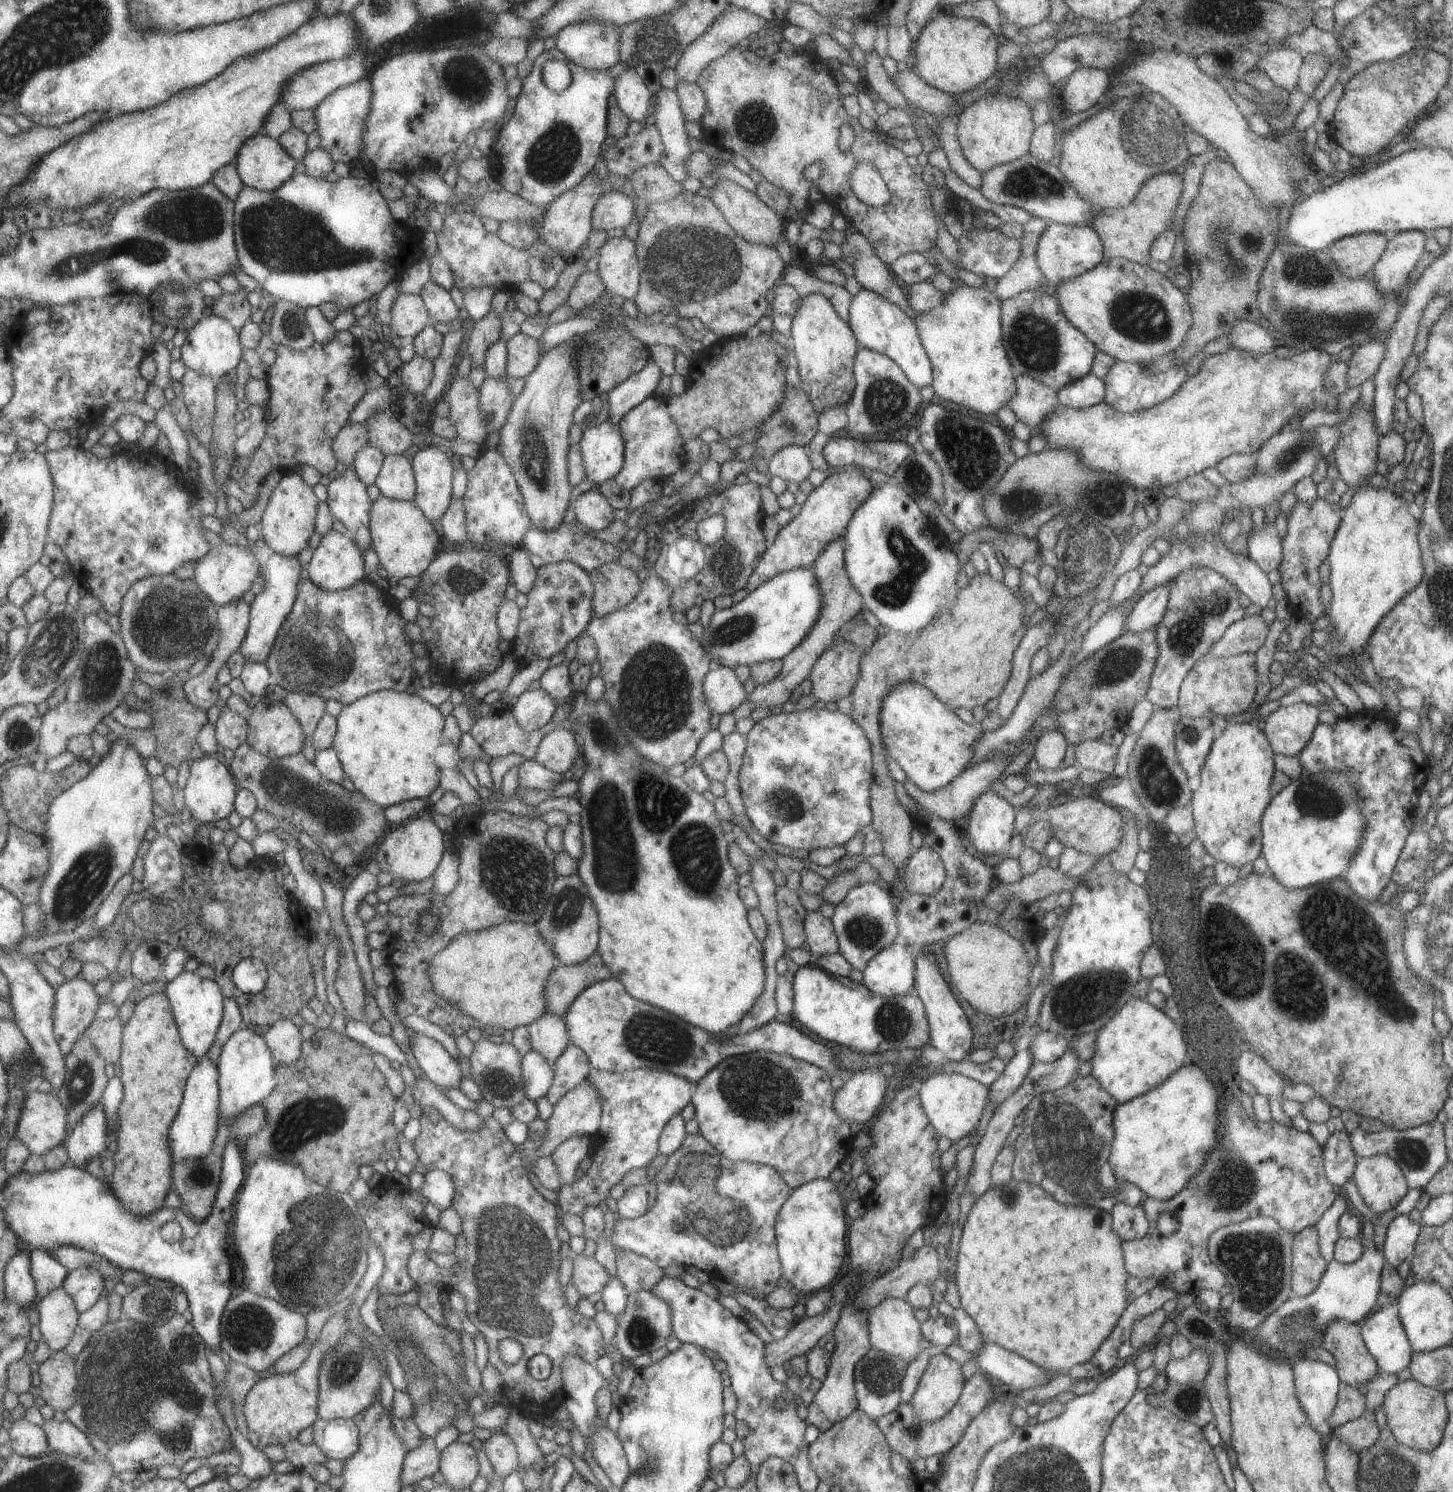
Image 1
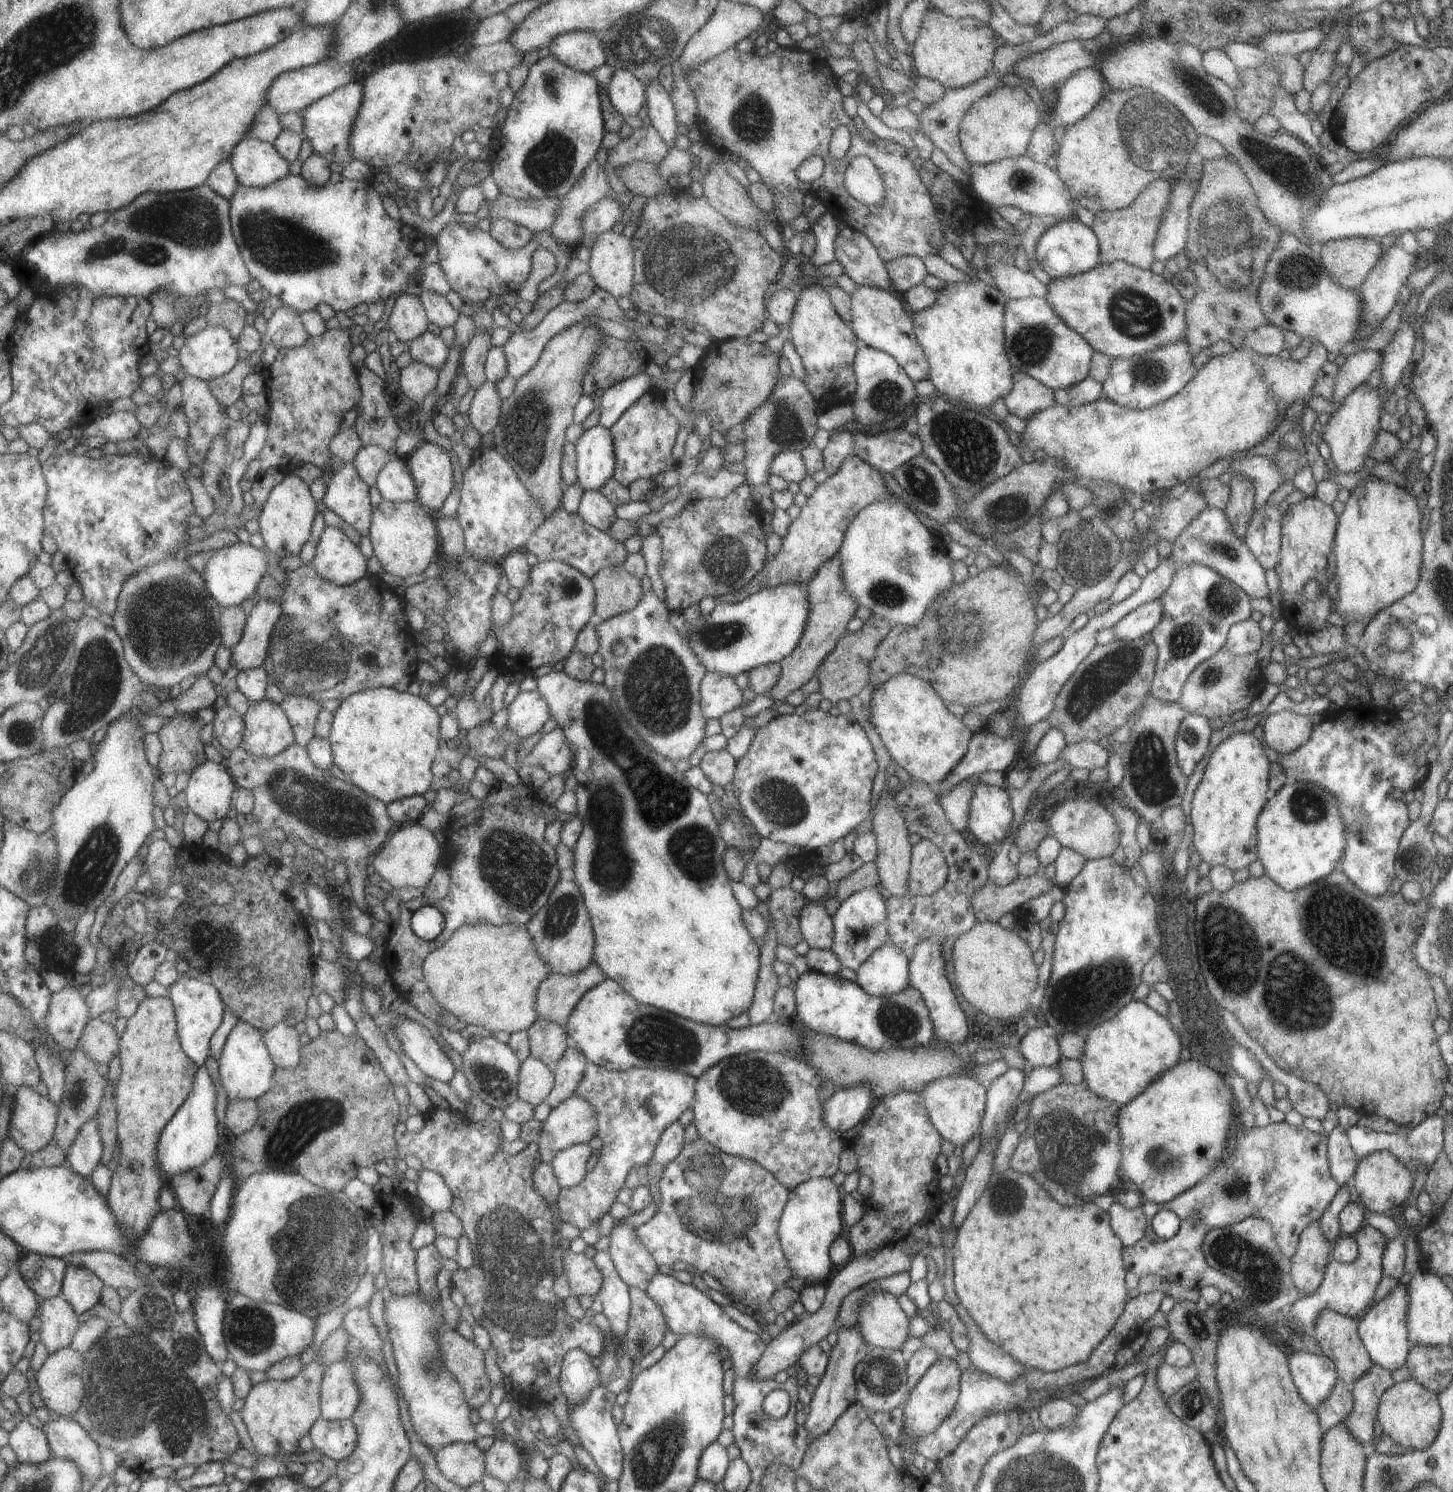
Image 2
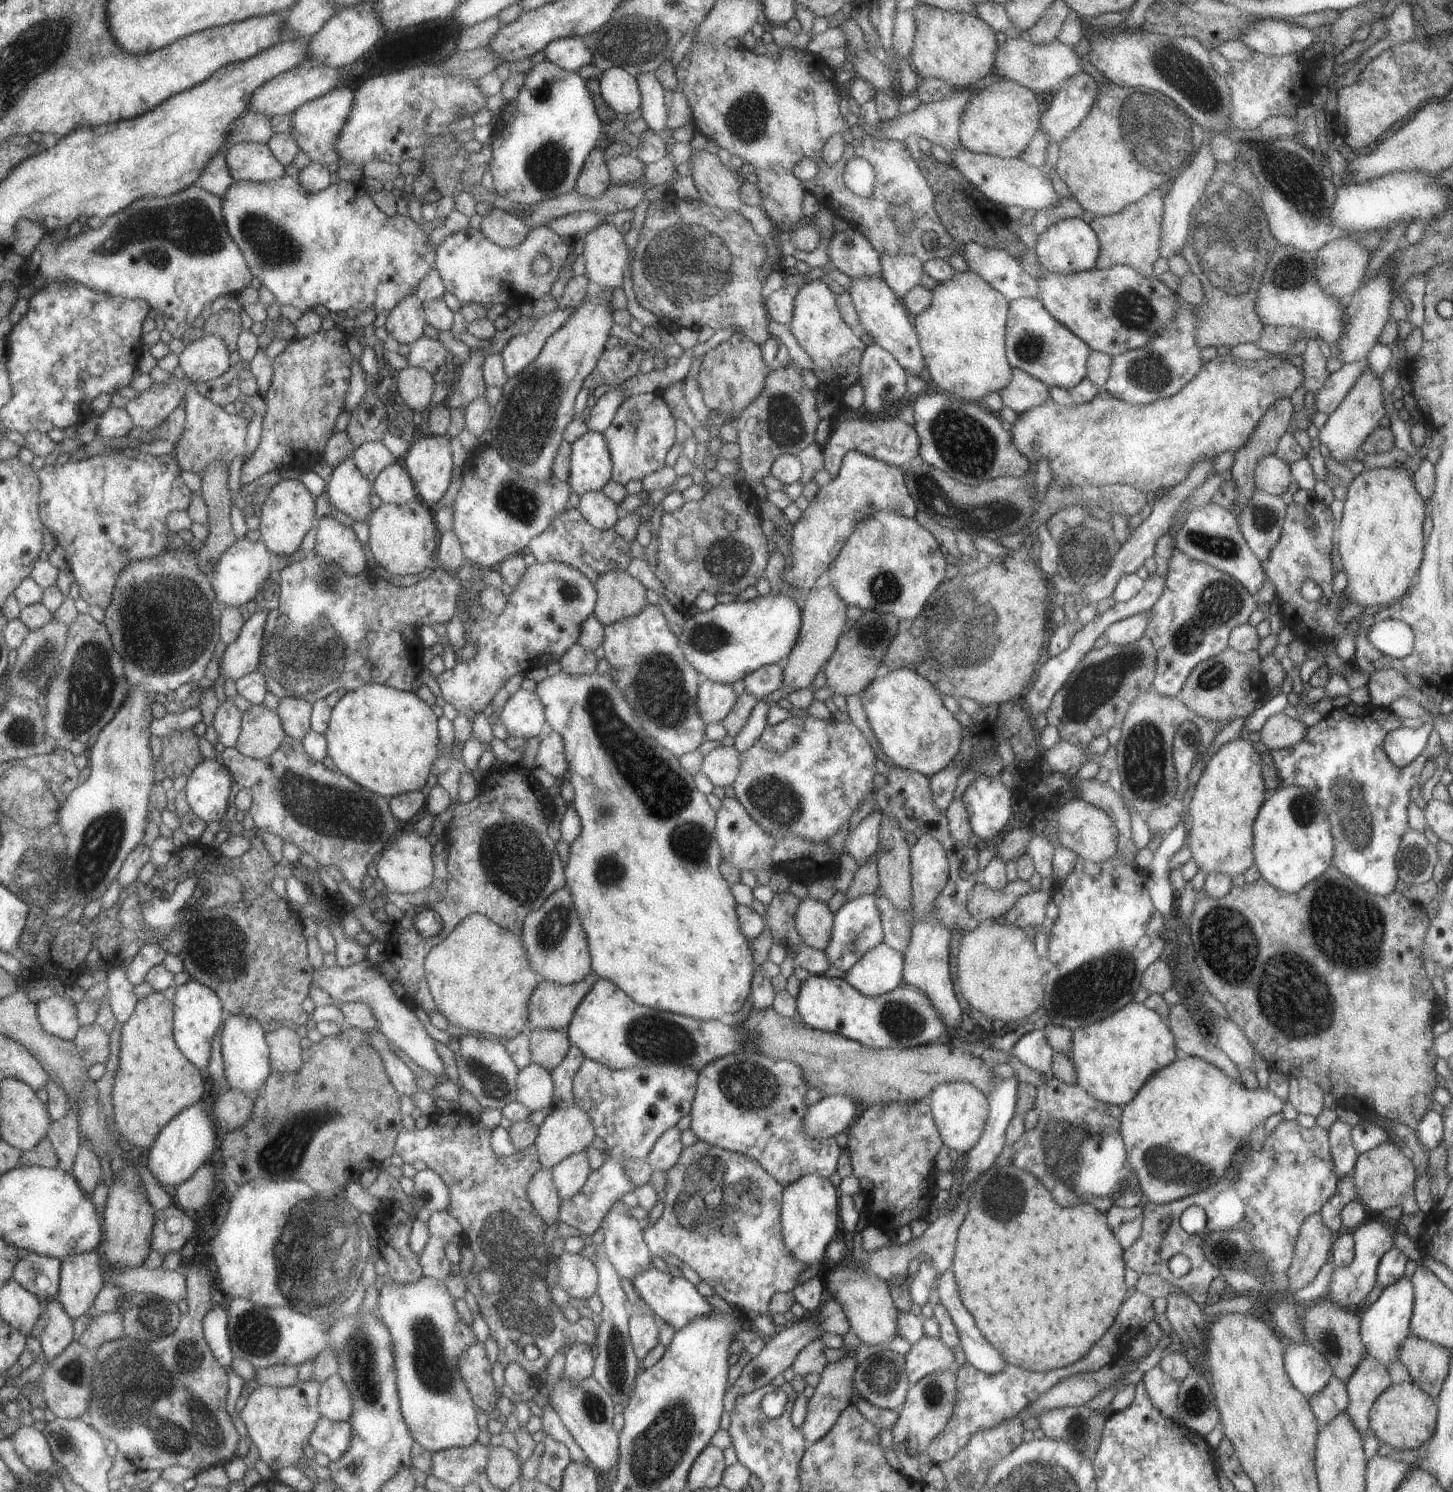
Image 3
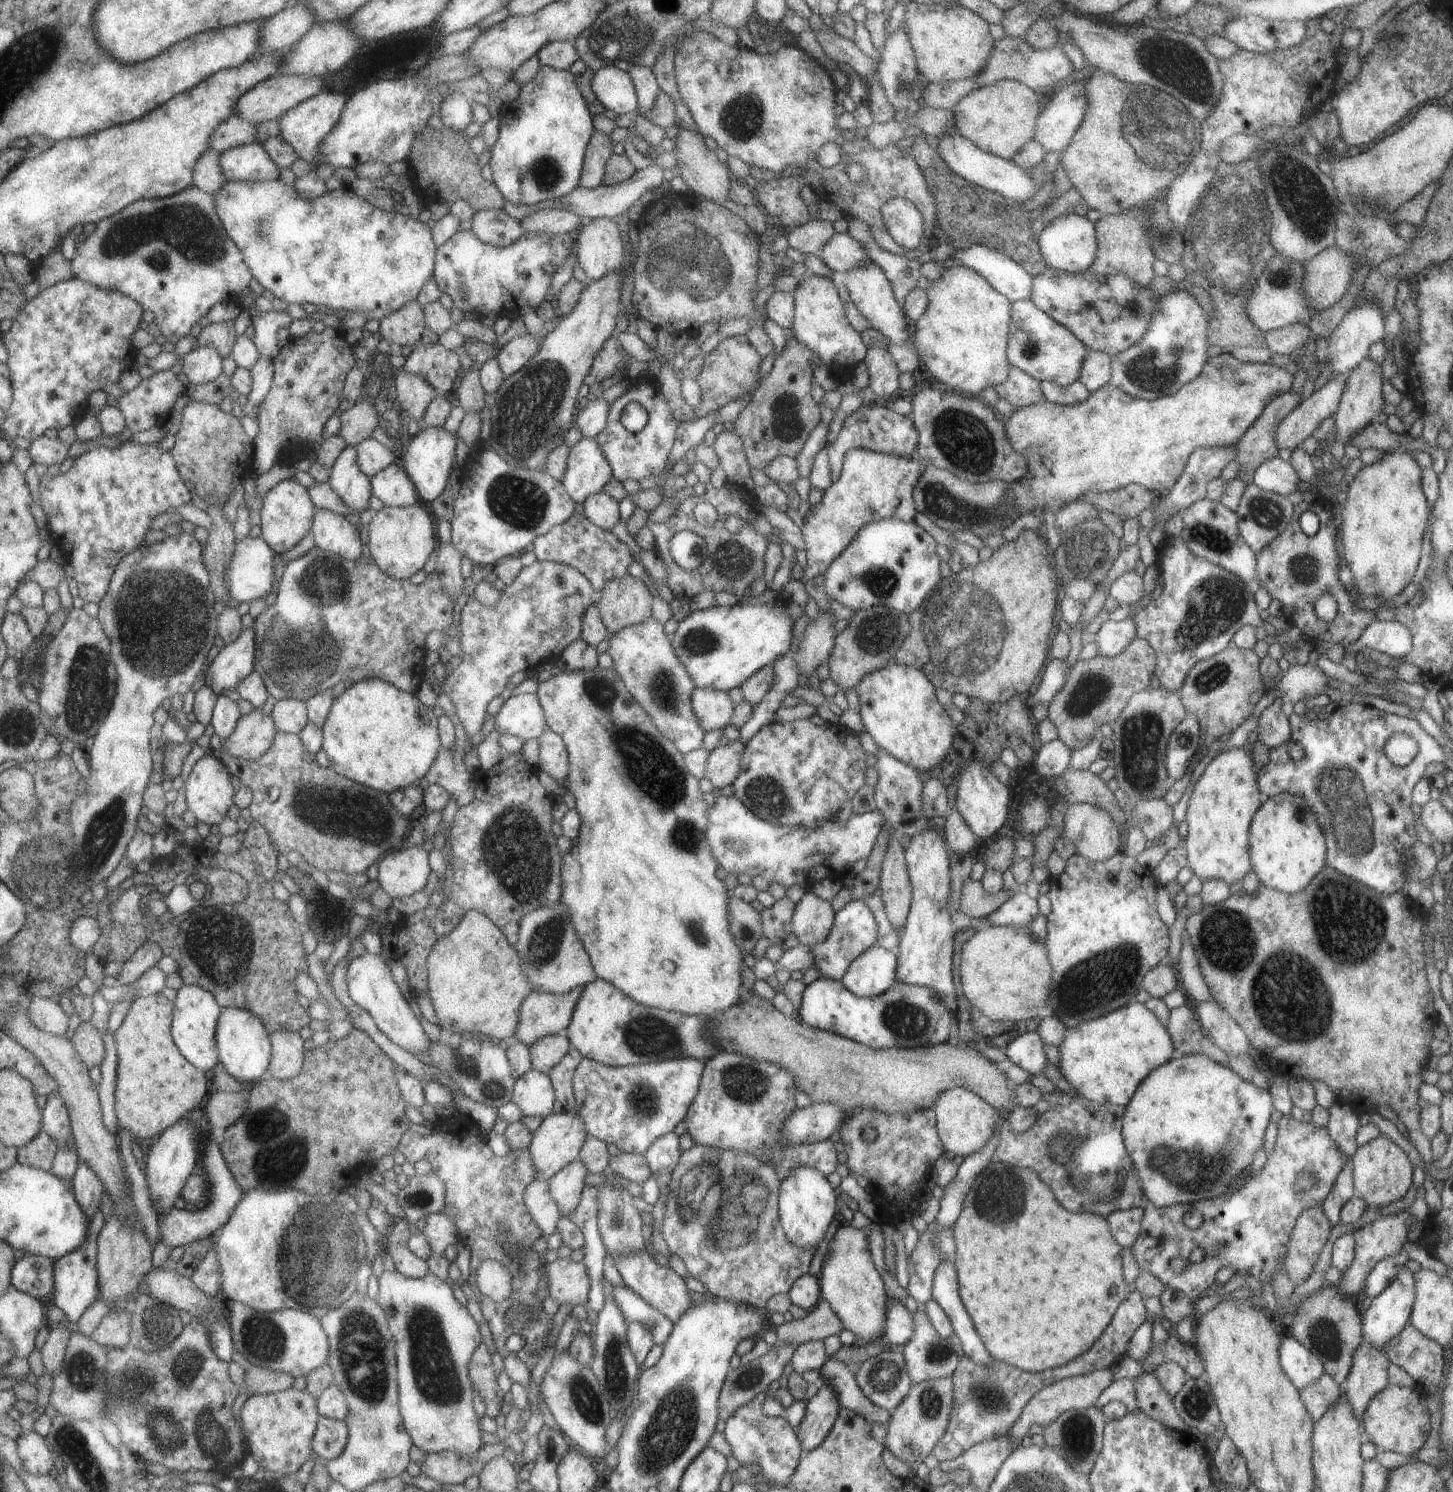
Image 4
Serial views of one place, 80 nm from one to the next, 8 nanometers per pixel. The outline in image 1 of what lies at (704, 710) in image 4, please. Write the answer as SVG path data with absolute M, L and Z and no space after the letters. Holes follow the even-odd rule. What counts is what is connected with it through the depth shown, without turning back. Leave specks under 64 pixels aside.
M713 665L702 682L705 704L712 714L731 713L746 700L746 692L733 669Z

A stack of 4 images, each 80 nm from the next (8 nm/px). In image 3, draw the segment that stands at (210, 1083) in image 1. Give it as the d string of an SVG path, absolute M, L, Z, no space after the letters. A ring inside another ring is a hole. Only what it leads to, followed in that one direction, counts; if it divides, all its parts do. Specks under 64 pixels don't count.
M201 1101L196 1105L187 1107L178 1114L162 1133L157 1137L155 1144L150 1148L146 1157L146 1164L157 1180L157 1184L172 1194L172 1190L189 1180L210 1160L215 1152L215 1138L220 1135L220 1130L209 1118L209 1114L203 1108Z

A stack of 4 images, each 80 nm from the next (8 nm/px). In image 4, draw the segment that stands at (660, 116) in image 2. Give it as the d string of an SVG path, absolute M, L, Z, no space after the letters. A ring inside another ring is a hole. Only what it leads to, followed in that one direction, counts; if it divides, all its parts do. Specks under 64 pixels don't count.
M631 65L626 72L632 80L636 92L638 110L642 116L645 116L649 111L653 111L654 100L659 94L660 88L649 67Z

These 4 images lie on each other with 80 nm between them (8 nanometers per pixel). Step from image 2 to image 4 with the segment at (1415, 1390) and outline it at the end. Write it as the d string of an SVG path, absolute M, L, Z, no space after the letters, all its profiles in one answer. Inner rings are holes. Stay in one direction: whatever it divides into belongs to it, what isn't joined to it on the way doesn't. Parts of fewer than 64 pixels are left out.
M1389 1384L1368 1400L1360 1422L1364 1441L1374 1444L1378 1451L1394 1451L1403 1456L1419 1450L1433 1427L1429 1425L1425 1396L1421 1392Z

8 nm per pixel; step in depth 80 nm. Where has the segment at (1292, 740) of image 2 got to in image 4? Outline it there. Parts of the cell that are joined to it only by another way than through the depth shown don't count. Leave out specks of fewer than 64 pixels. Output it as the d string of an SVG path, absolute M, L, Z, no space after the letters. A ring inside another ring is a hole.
M1273 699L1258 716L1256 731L1258 740L1269 749L1287 743L1290 726L1287 716L1281 710L1279 700Z

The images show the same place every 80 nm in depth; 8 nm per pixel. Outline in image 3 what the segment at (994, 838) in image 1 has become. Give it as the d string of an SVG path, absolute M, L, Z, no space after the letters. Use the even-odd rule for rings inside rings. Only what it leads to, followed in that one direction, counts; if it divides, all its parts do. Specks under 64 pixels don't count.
M984 773L975 774L975 778L962 793L961 802L967 811L974 842L982 845L987 838L997 836L1011 816L1011 790L1005 787L998 776L989 776Z

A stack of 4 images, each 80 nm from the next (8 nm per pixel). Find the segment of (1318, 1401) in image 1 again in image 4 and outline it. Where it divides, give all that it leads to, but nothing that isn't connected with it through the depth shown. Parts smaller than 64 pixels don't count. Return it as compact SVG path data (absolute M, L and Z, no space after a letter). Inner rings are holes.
M1286 1332L1280 1337L1278 1361L1291 1384L1299 1390L1312 1385L1324 1372L1318 1358L1293 1335Z

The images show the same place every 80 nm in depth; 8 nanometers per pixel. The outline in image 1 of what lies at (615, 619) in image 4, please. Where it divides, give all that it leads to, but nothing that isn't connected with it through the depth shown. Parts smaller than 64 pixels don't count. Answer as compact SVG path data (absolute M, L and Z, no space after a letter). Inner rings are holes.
M618 560L602 564L588 575L594 588L591 599L593 617L623 608L639 592L641 582L637 575Z

